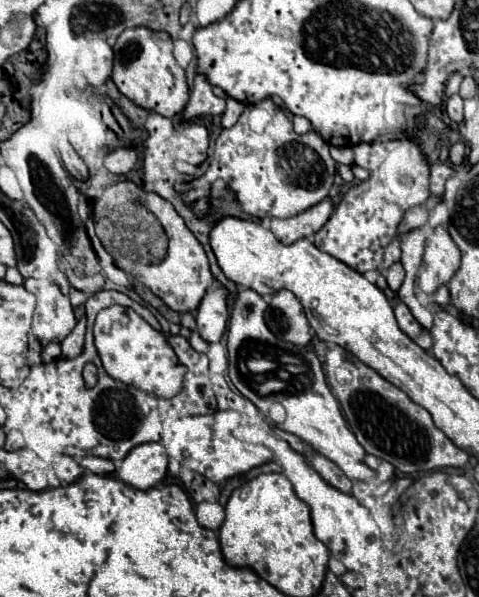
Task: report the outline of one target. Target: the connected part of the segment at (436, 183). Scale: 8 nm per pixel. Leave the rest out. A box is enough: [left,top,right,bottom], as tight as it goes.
[431,163,455,195]

